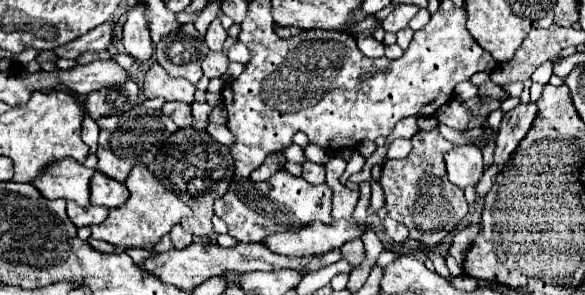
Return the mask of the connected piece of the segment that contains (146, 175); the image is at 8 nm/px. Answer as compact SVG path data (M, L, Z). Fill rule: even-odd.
M135 166L125 184L131 192L129 200L123 206L109 210L109 216L101 224L91 226L93 238L109 242L121 250L127 250L127 248L153 250L153 246L165 234L169 234L175 224L179 224L183 214L191 214L189 206L185 206L171 190L161 186L161 182L157 182L157 178L153 178L153 172L145 166Z

